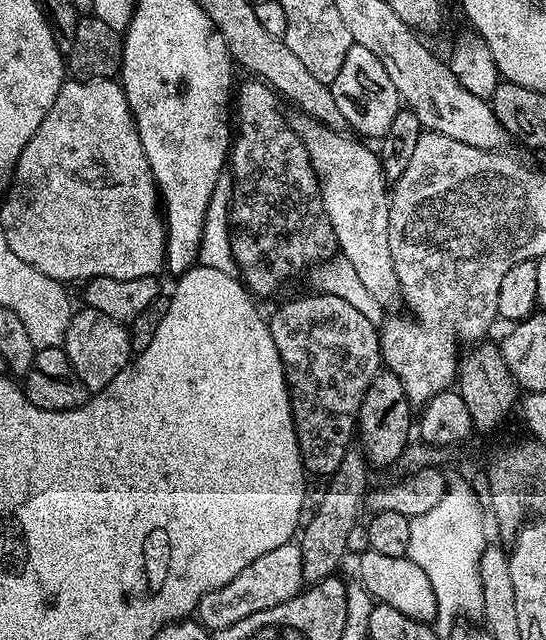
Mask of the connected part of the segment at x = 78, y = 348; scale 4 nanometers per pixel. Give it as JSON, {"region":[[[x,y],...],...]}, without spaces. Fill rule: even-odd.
{"region":[[[87,307],[77,308],[73,312],[62,348],[74,371],[78,371],[78,379],[82,379],[89,391],[106,387],[106,383],[110,383],[118,371],[125,369],[134,356],[132,339],[125,322],[115,321],[110,319],[110,315],[102,315],[102,311]]]}

